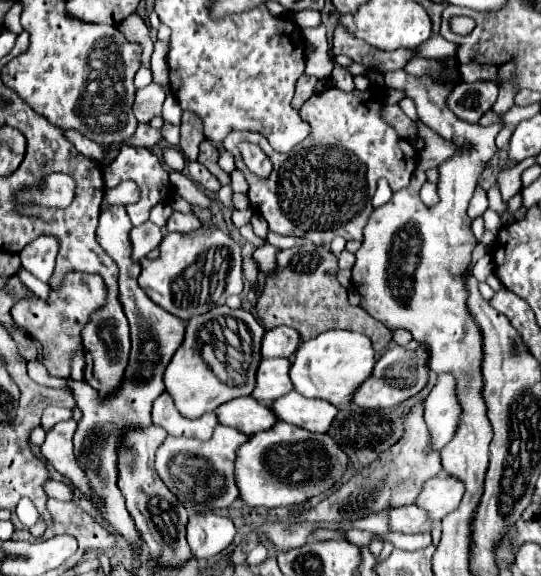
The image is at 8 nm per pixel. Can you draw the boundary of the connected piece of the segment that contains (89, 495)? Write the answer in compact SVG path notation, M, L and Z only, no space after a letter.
M70 418L70 420L64 420L58 422L52 430L50 430L50 436L44 440L44 444L40 446L40 452L42 456L58 470L62 472L62 476L66 476L74 488L78 488L86 500L98 510L102 512L104 510L104 502L94 494L94 490L90 492L88 490L88 482L86 482L86 474L82 474L82 468L78 466L76 458L74 458L74 444L72 444L72 438L74 438L74 430L76 430L76 420Z

